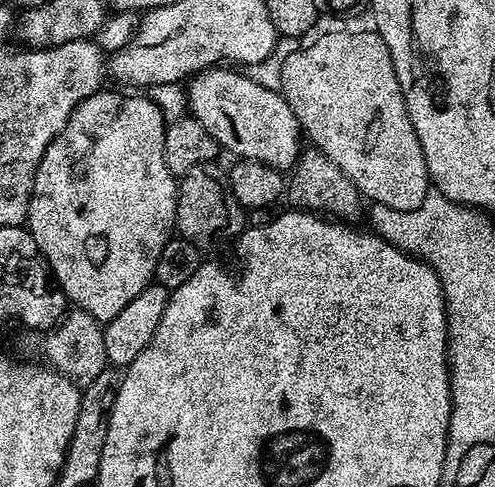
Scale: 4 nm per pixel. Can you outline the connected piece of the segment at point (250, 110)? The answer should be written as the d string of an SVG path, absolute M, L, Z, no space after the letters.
M211 67L195 73L189 78L186 100L189 112L216 139L223 150L235 153L235 158L243 161L259 161L279 171L293 170L304 148L302 126L298 124L292 107L288 107L285 97L276 89L269 89L256 83L253 77L234 67Z

